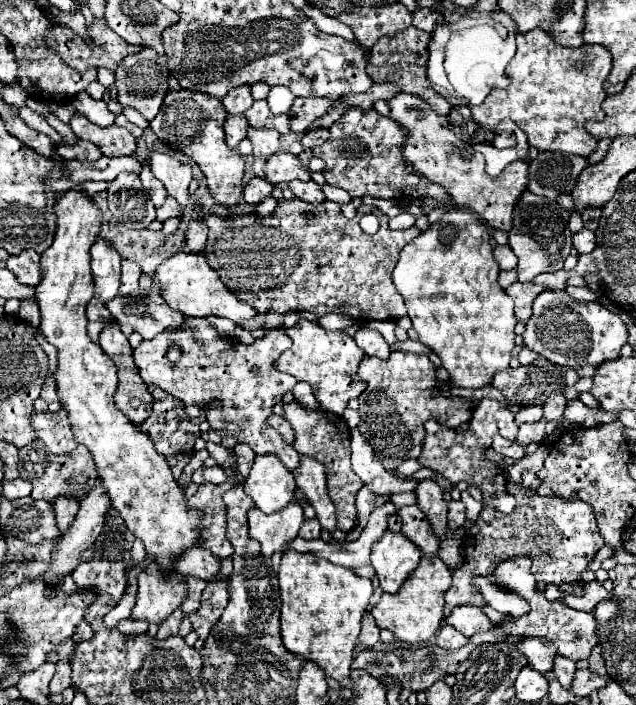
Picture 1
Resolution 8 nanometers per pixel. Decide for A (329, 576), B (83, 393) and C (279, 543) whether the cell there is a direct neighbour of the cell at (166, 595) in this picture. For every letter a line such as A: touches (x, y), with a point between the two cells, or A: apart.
A: apart
B: touches (162, 570)
C: apart

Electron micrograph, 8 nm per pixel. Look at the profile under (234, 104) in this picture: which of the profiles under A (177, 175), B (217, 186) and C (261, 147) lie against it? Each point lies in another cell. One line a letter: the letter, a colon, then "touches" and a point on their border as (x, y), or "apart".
A: apart
B: touches (223, 107)
C: apart

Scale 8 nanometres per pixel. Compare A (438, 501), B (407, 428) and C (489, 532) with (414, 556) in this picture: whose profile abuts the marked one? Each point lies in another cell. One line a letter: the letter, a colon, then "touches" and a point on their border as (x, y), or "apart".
A: apart
B: apart
C: apart

